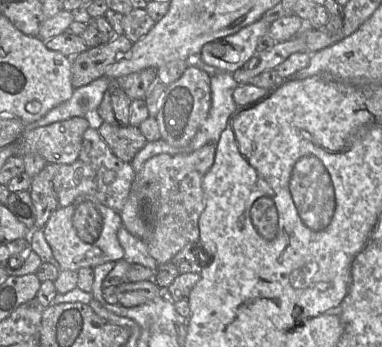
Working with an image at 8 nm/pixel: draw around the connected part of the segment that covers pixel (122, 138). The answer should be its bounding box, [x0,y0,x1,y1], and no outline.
[97,122,147,163]

